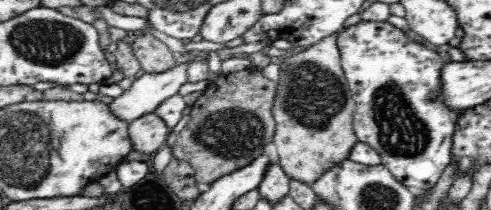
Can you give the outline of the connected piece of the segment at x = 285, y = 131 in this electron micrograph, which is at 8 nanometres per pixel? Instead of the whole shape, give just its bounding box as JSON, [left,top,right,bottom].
[271,34,358,185]

